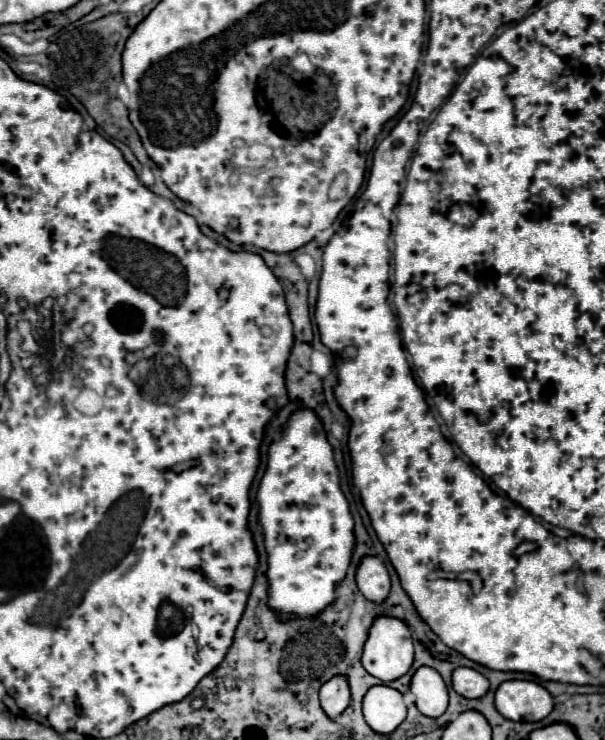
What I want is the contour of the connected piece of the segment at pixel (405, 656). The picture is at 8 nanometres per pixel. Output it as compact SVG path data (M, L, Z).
M376 617L370 631L368 631L368 639L364 645L364 653L362 653L362 665L364 669L378 677L380 681L388 683L394 681L398 677L402 677L410 665L414 661L414 647L412 647L412 635L408 625L404 625L404 621L396 619L396 617Z

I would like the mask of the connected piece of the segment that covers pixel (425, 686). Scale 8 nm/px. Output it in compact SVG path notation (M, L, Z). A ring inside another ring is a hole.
M420 667L410 681L410 693L416 697L416 707L426 717L440 717L448 707L448 689L440 673Z

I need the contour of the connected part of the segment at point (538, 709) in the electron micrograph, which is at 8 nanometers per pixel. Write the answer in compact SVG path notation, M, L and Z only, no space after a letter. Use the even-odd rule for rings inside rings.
M514 679L496 689L496 709L510 721L540 721L552 707L552 695L536 681Z

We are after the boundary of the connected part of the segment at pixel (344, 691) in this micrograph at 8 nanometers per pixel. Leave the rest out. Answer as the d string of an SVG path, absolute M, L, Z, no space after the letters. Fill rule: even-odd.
M336 675L320 687L320 703L328 717L340 715L350 703L350 685L346 675Z

